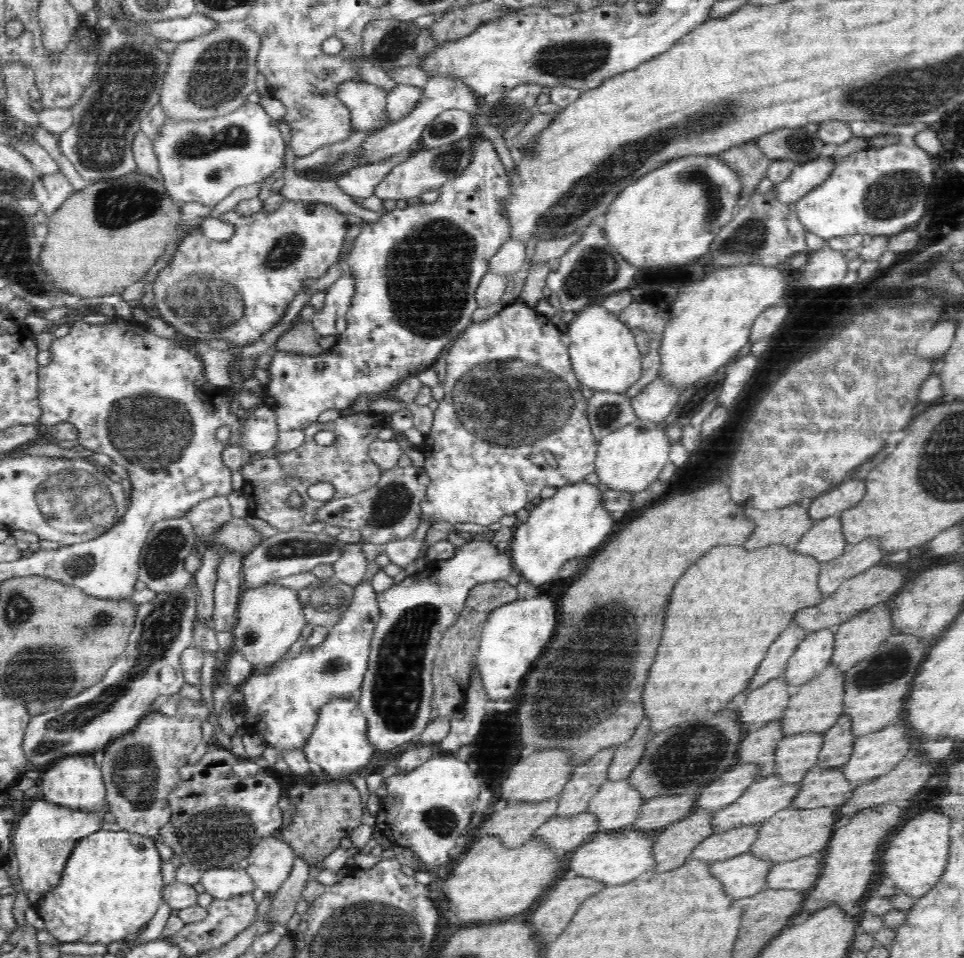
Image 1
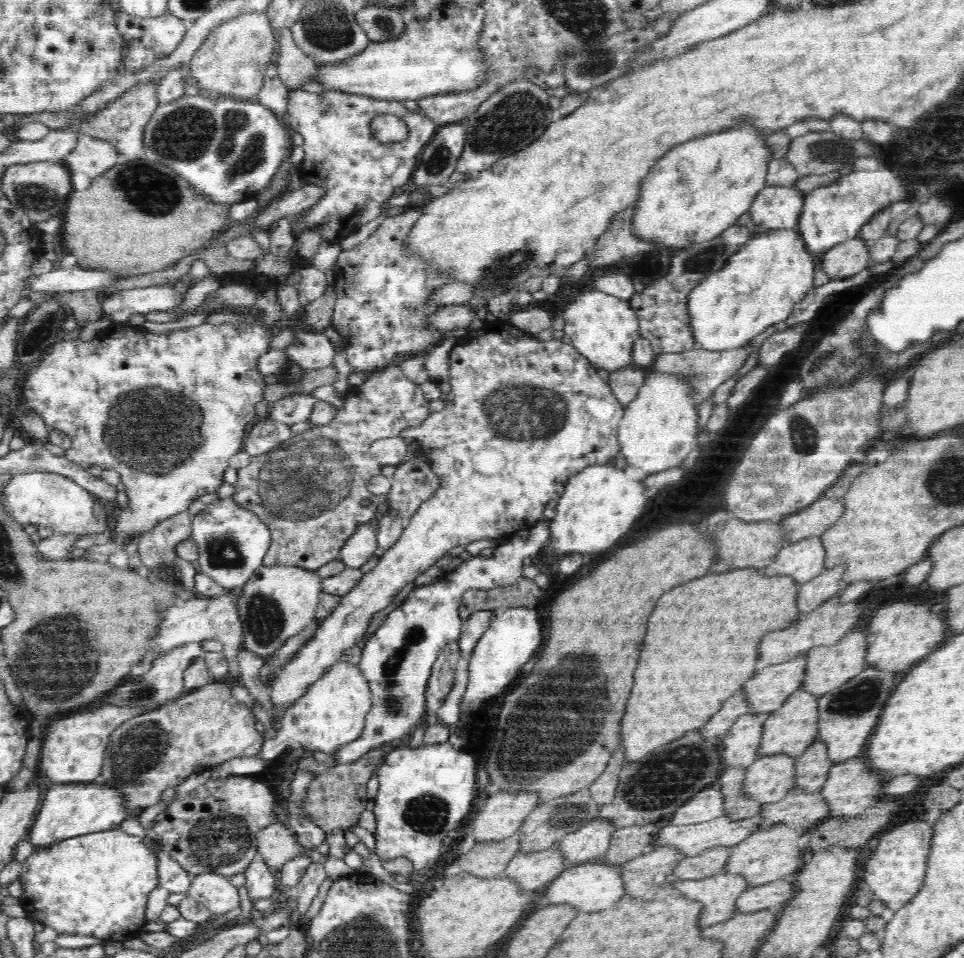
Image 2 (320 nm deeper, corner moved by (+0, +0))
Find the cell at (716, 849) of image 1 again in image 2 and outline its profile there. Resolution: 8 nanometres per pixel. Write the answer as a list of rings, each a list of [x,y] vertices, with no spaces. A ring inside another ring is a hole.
[[[718,845],[694,857],[685,857],[673,872],[677,881],[703,880],[724,870],[732,847]]]

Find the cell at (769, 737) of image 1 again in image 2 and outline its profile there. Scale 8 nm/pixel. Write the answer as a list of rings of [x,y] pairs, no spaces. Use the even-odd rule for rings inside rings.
[[[730,766],[723,769],[716,780],[722,789],[723,814],[729,816],[729,819],[734,822],[761,814],[761,804],[746,798],[743,793],[742,785],[746,773],[747,768],[743,766]]]

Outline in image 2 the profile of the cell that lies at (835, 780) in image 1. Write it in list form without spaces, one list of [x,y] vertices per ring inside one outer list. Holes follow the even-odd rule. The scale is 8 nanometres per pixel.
[[[795,787],[778,802],[761,804],[759,830],[768,830],[779,823],[809,831],[813,825],[829,818],[829,804],[819,792],[806,792]]]

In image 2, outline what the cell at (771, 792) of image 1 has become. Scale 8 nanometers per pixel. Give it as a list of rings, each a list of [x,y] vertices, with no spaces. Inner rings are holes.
[[[756,814],[756,816],[742,818],[742,820],[734,822],[729,819],[729,816],[723,815],[708,822],[700,822],[700,824],[686,824],[686,826],[668,824],[657,834],[650,850],[658,849],[659,847],[674,847],[684,853],[684,857],[694,857],[705,852],[708,848],[718,845],[733,847],[758,830],[760,819],[761,814]]]

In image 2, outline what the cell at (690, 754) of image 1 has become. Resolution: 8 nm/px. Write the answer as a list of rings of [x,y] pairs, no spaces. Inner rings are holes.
[[[688,732],[686,736],[656,748],[656,752],[638,762],[626,764],[620,771],[614,800],[602,806],[598,817],[609,820],[616,829],[668,819],[677,808],[716,782],[722,774],[722,739],[723,736],[714,736],[712,740],[702,740],[698,732]]]

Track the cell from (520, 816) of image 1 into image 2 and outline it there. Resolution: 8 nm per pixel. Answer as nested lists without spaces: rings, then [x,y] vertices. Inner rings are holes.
[[[518,830],[512,836],[504,838],[504,840],[498,840],[496,842],[475,842],[472,850],[458,859],[457,864],[460,866],[460,870],[482,879],[500,877],[506,865],[513,860],[514,856],[520,850],[520,835],[521,831]]]

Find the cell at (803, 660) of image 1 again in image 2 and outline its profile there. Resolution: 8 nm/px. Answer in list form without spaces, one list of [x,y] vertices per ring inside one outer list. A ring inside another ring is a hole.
[[[804,652],[780,664],[758,666],[758,672],[744,684],[749,713],[766,715],[778,710],[784,701],[799,690],[807,668]]]

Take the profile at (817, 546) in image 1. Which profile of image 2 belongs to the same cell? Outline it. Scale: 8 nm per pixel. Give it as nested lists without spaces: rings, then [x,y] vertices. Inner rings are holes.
[[[820,536],[784,545],[778,556],[760,570],[762,576],[791,576],[800,585],[818,576],[824,569],[825,548]]]

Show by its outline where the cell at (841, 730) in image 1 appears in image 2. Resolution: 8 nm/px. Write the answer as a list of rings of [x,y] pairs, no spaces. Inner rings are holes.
[[[815,741],[795,760],[795,786],[810,793],[819,792],[832,766],[827,746]]]

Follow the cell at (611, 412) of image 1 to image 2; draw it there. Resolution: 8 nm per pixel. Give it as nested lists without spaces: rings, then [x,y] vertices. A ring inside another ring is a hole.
[[[630,366],[610,372],[610,389],[623,405],[623,409],[638,396],[638,391],[644,386],[646,371],[645,368]]]

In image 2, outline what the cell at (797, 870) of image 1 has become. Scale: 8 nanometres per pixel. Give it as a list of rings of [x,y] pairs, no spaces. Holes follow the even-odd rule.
[[[793,877],[774,880],[763,886],[750,887],[736,900],[736,910],[749,914],[760,910],[782,907],[795,895],[797,886]]]

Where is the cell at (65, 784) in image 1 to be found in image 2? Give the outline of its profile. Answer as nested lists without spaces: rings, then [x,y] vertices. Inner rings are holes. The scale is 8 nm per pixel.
[[[94,704],[84,706],[84,710],[78,710],[58,722],[52,722],[44,734],[46,740],[41,744],[38,762],[42,774],[46,774],[52,782],[58,784],[99,781],[109,738],[112,732],[128,719],[127,705],[118,708]]]

